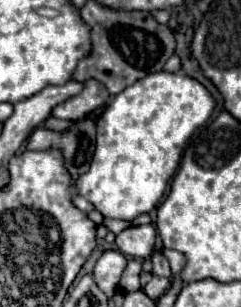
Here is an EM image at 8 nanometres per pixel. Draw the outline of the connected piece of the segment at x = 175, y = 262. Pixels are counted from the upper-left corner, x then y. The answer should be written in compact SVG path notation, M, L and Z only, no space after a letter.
M160 249L160 253L168 259L168 263L170 263L170 267L172 267L174 277L178 277L178 273L182 271L182 265L186 263L186 259L182 257L182 253L178 253L178 251L170 251L170 249Z

